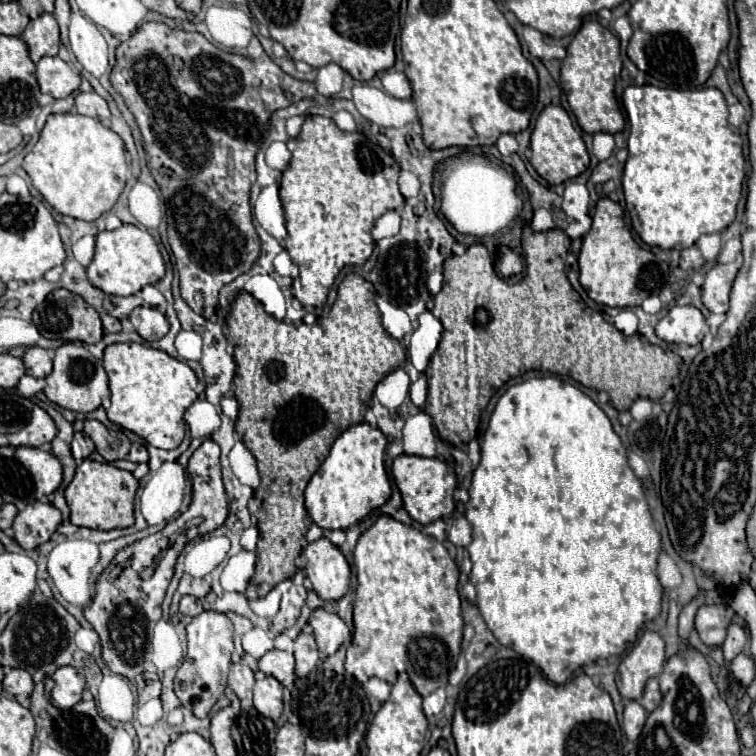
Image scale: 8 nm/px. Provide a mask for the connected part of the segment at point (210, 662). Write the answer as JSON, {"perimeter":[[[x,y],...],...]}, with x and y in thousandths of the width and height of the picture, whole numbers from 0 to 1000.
{"perimeter":[[[267,810],[265,815],[254,817],[246,828],[249,836],[249,862],[246,873],[233,889],[230,897],[230,915],[243,937],[249,937],[259,950],[275,947],[280,934],[296,921],[299,910],[299,892],[304,884],[304,868],[310,862],[310,831],[302,815],[288,810]]]}

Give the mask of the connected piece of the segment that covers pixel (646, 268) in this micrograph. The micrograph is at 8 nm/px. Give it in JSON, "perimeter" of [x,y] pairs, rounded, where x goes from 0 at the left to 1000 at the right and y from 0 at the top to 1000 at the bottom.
{"perimeter":[[[794,262],[783,286],[783,302],[770,317],[765,336],[767,376],[778,392],[802,405],[839,407],[847,405],[862,389],[870,389],[884,368],[884,347],[860,331],[852,331],[836,315],[833,302],[825,294],[825,278],[807,262]]]}

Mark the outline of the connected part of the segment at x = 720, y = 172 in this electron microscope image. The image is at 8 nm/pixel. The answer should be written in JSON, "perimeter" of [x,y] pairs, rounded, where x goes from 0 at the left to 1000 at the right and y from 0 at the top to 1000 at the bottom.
{"perimeter":[[[831,114],[823,135],[833,165],[831,212],[823,231],[828,278],[836,302],[857,325],[913,328],[929,310],[944,310],[971,294],[974,270],[987,233],[979,175],[963,164],[963,140],[950,116],[892,119],[868,114]]]}

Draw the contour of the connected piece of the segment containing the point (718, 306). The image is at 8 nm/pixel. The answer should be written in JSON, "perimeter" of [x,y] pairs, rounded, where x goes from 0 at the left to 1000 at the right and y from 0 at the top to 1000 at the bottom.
{"perimeter":[[[981,336],[966,349],[947,349],[942,357],[934,360],[934,370],[929,376],[929,399],[939,413],[958,415],[963,410],[963,392],[968,373],[981,352]]]}

